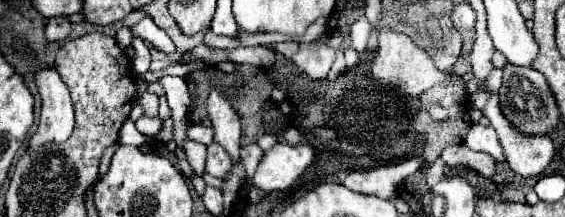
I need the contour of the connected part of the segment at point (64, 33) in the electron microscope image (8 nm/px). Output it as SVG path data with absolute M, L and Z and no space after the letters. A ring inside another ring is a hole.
M52 17L46 25L48 41L64 41L70 35L70 21L66 17Z

